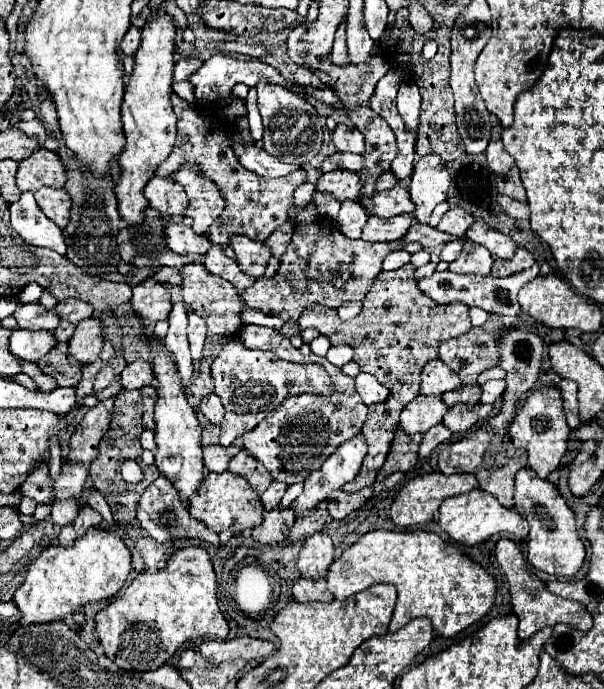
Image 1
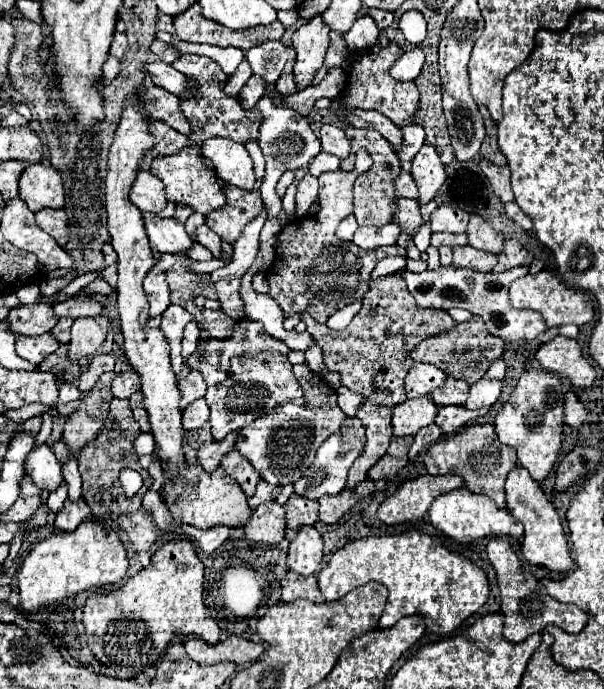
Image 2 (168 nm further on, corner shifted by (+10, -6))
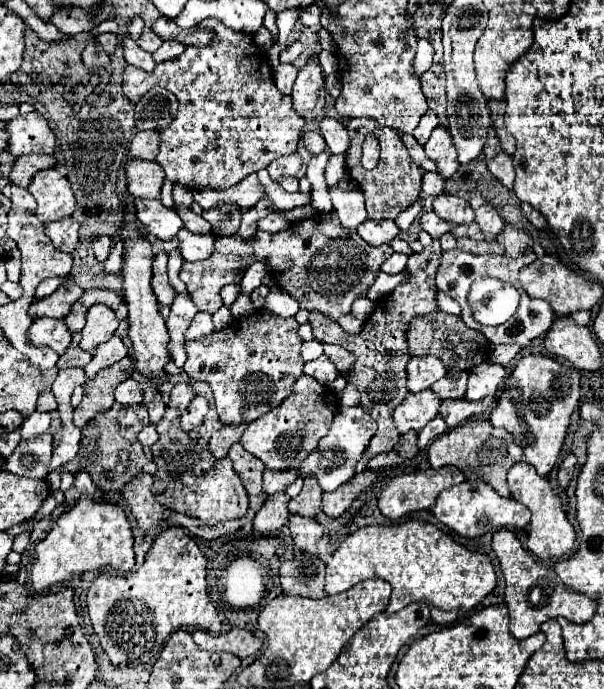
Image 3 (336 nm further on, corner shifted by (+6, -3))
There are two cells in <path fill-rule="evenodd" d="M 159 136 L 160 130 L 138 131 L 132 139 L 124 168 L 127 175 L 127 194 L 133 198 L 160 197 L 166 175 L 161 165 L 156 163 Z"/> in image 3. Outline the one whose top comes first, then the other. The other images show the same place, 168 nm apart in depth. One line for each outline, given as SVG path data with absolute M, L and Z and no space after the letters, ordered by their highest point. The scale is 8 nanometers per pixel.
M160 130L138 131L132 139L127 154L128 159L156 161L157 154L159 154L159 136Z
M139 158L128 159L124 163L127 178L127 194L133 198L157 199L166 175L156 161Z

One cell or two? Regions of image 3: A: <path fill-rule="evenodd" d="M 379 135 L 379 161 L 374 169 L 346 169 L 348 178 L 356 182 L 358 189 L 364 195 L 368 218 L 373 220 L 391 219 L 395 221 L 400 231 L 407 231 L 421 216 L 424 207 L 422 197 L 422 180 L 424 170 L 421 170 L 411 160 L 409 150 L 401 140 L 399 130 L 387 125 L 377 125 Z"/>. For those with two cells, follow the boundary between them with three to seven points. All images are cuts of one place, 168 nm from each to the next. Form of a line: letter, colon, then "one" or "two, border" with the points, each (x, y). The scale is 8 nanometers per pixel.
A: two, border (421, 197), (418, 197), (409, 204), (394, 220)

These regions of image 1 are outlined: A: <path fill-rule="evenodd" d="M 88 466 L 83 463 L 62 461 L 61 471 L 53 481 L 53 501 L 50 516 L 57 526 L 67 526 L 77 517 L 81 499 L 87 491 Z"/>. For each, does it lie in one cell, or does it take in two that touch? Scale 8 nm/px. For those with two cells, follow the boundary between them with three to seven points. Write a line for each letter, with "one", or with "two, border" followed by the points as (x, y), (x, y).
A: two, border (53, 499), (75, 497), (80, 500)

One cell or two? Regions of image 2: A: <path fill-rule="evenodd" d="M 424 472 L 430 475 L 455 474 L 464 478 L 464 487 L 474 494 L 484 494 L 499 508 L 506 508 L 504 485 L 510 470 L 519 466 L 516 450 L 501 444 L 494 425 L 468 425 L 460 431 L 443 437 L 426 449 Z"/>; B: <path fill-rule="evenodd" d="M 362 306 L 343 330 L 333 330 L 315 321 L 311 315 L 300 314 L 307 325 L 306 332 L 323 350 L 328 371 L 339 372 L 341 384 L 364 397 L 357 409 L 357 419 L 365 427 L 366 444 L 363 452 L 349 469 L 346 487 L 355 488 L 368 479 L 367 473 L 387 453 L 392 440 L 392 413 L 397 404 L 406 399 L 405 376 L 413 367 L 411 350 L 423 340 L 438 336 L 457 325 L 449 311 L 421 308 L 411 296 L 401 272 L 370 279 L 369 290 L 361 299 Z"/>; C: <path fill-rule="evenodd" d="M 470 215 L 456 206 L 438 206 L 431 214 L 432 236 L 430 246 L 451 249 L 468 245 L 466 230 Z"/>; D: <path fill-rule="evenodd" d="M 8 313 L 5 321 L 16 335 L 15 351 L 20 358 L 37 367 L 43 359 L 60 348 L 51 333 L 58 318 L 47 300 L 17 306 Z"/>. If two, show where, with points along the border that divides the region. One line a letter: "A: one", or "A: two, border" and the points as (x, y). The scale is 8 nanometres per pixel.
A: one
B: one
C: two, border (432, 233), (440, 231), (465, 233)
D: two, border (50, 333), (33, 335), (16, 335)

